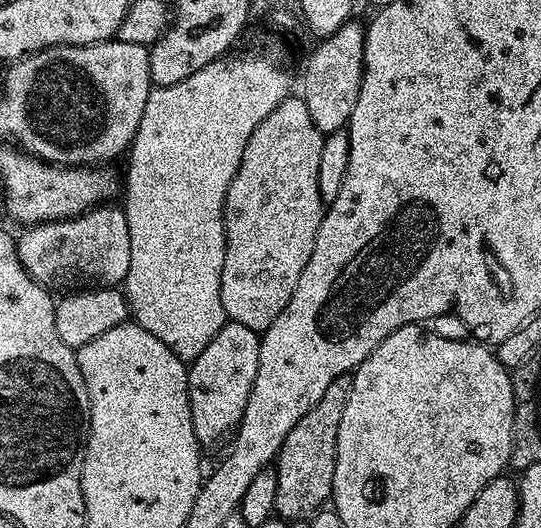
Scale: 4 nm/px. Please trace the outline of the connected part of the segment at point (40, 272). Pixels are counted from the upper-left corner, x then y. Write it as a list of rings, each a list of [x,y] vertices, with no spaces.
[[[122,206],[92,207],[71,219],[36,223],[17,239],[23,267],[48,289],[88,279],[91,285],[119,285],[129,273],[129,221]]]

